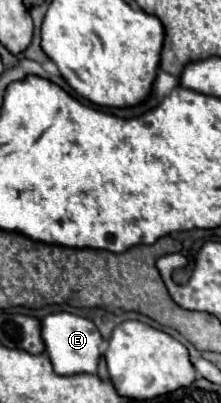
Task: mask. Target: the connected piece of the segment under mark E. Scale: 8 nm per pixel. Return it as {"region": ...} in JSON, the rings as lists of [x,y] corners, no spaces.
{"region":[[[52,313],[42,319],[42,339],[46,343],[46,353],[54,365],[54,371],[58,375],[76,375],[76,373],[96,373],[100,363],[100,343],[102,335],[98,327],[80,315],[74,313]]]}

